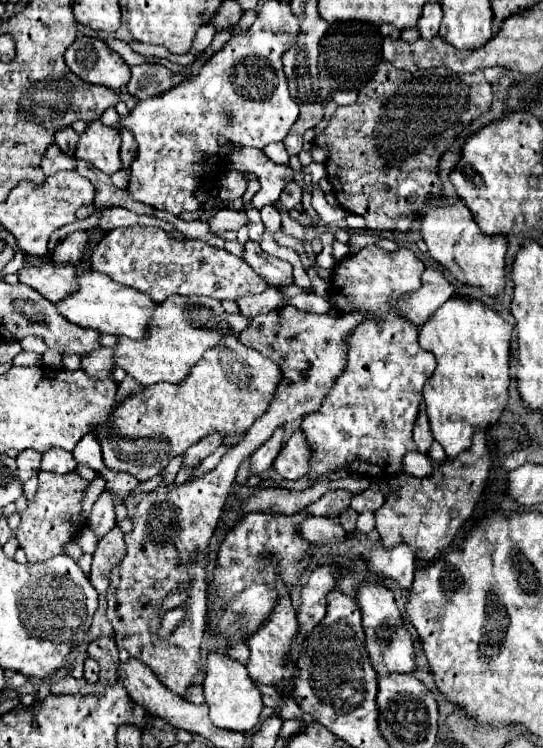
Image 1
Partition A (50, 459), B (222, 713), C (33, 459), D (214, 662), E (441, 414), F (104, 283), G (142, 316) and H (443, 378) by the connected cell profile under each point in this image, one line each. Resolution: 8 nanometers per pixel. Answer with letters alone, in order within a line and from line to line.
A
B D
C
E H
F G

